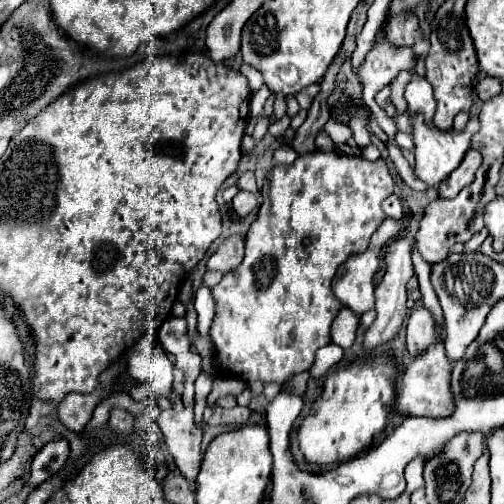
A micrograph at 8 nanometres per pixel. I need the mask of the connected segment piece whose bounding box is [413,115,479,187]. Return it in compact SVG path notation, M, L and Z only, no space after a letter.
M415 115L413 119L413 141L415 141L415 173L421 181L425 181L429 187L437 187L453 169L459 167L459 163L465 157L465 151L469 149L471 135L479 129L477 117L471 117L463 131L439 131L435 125L427 125L423 115Z

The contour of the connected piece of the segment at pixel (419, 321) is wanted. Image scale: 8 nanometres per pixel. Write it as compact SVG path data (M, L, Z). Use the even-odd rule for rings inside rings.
M417 307L409 319L407 319L407 351L409 357L419 355L425 347L431 345L431 341L437 339L437 329L435 329L435 321L429 309L425 307Z

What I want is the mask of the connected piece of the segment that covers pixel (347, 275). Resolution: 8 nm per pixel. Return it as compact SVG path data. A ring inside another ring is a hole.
M367 249L363 253L351 255L347 263L339 269L339 273L333 279L333 291L337 299L353 309L357 315L363 315L365 311L373 309L373 277L379 269L381 251Z

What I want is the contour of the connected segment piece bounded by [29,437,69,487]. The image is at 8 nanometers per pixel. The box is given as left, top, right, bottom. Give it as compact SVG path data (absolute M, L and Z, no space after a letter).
M65 437L47 443L33 459L31 463L31 477L29 483L31 487L47 481L51 475L55 475L65 461L69 459L69 441Z

